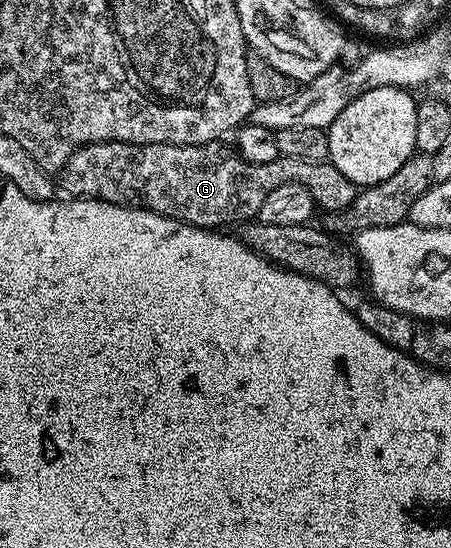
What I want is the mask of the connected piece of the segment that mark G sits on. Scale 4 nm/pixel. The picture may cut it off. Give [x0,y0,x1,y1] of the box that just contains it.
[60,142,359,228]

